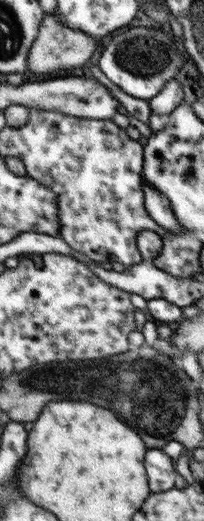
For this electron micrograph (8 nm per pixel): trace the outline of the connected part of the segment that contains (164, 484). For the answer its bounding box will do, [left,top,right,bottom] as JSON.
[145,448,176,493]

